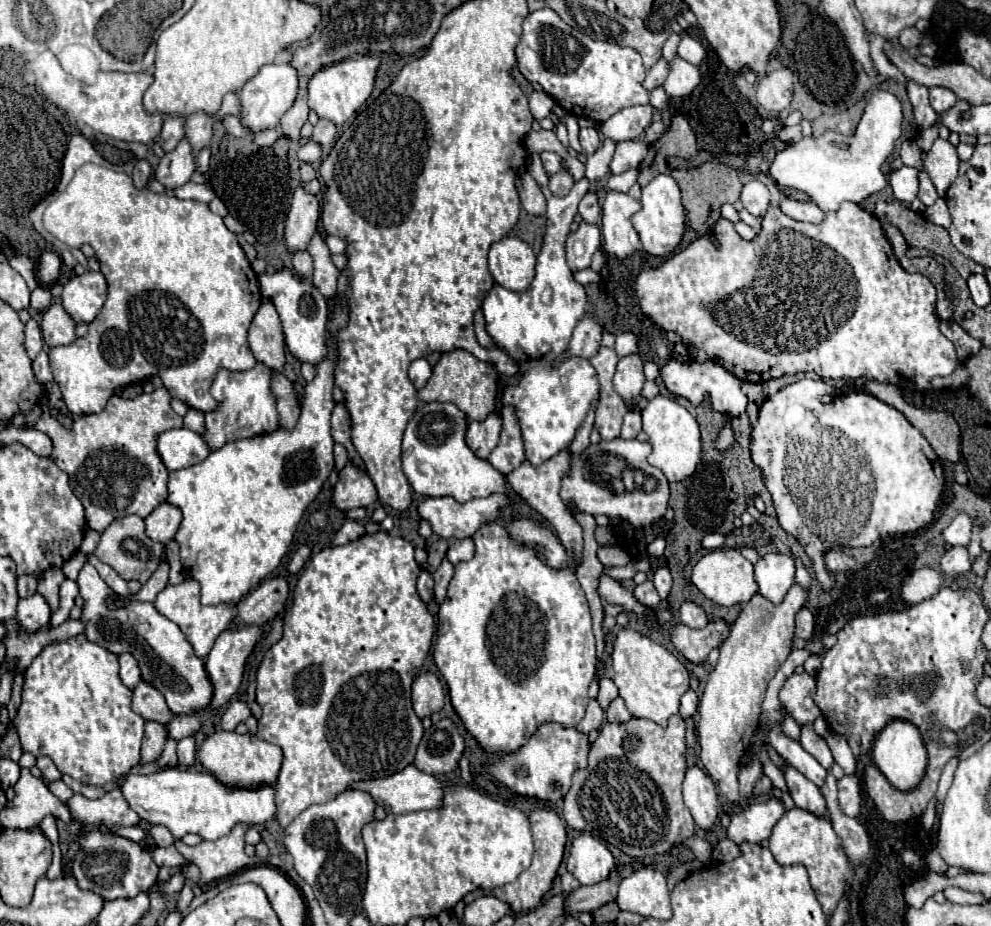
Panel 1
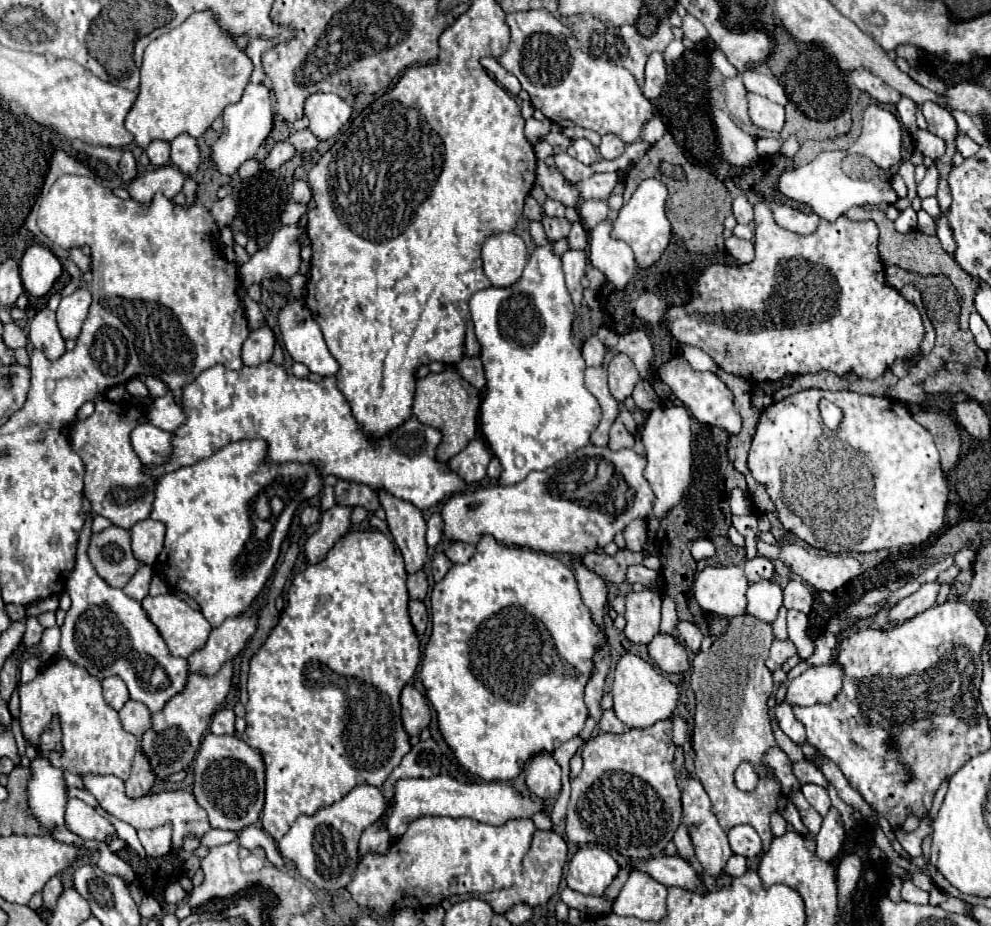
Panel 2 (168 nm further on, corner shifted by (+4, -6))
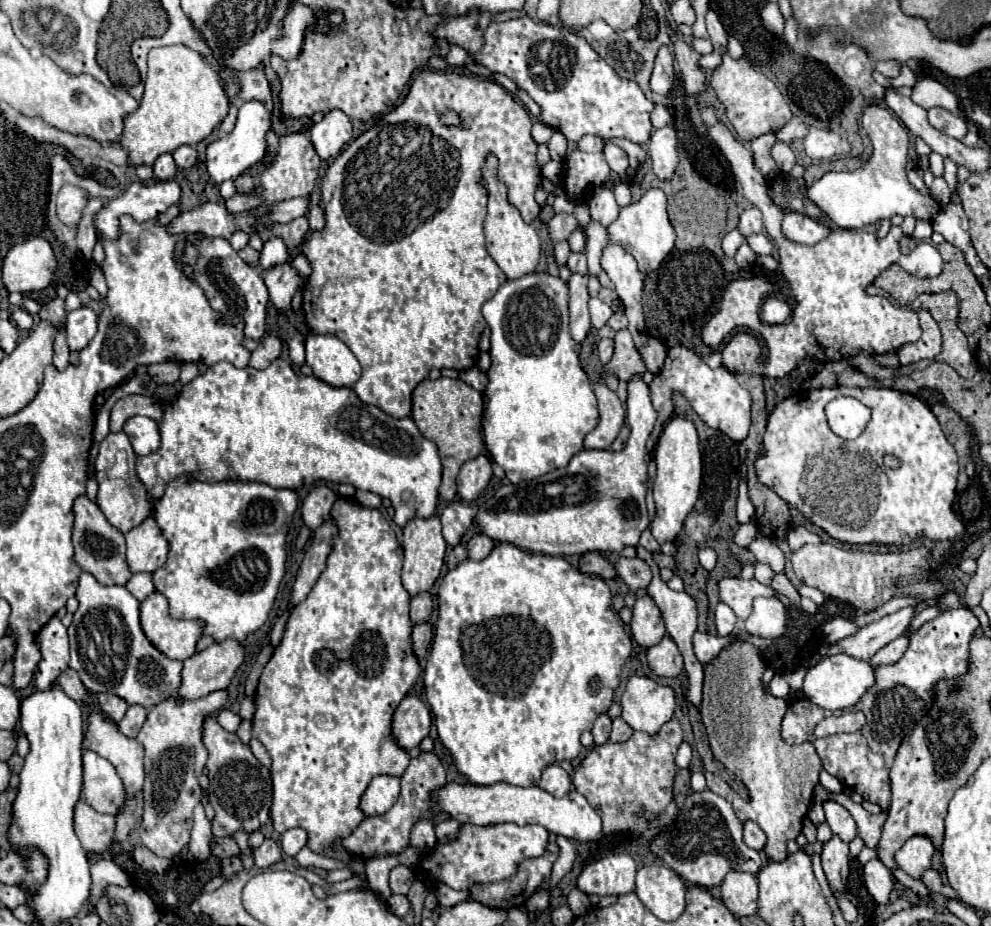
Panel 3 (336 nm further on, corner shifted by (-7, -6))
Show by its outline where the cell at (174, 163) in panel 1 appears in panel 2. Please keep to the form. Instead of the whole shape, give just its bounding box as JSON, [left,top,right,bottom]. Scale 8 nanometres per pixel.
[127,163,183,203]

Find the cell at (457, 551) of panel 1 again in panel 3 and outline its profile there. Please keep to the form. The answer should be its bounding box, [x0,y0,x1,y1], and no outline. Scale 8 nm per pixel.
[468,533,494,559]

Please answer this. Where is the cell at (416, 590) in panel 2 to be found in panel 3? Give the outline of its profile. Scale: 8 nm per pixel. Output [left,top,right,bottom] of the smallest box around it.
[410,593,432,625]

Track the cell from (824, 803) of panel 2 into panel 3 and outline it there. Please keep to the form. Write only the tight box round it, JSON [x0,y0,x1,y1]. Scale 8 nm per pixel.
[824,801,858,843]

